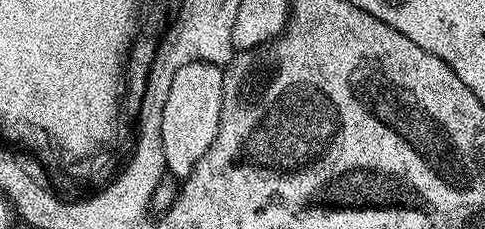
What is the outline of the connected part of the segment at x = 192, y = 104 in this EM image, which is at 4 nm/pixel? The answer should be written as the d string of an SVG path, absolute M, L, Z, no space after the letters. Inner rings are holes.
M208 61L189 63L181 67L169 87L168 102L162 111L161 137L167 170L186 179L212 146L220 123L223 69Z

